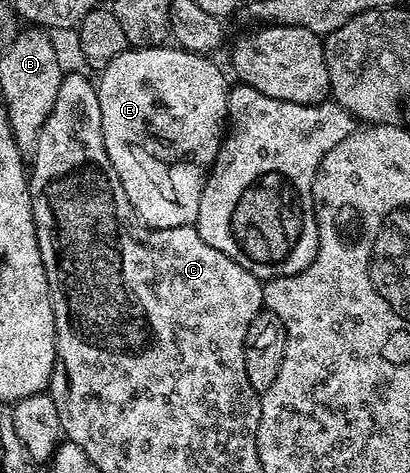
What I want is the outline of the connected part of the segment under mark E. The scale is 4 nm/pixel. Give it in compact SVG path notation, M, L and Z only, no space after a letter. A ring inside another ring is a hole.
M176 45L132 47L118 53L118 57L99 72L96 96L110 165L114 165L114 173L118 173L118 181L122 181L122 189L126 189L136 218L153 229L195 224L204 182L226 134L230 83L208 59L211 58Z

